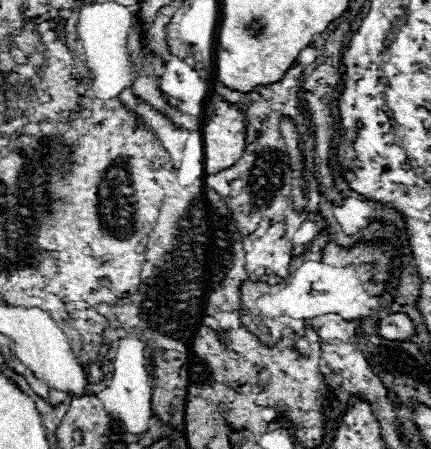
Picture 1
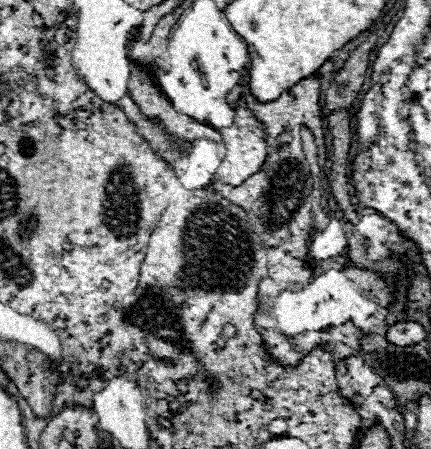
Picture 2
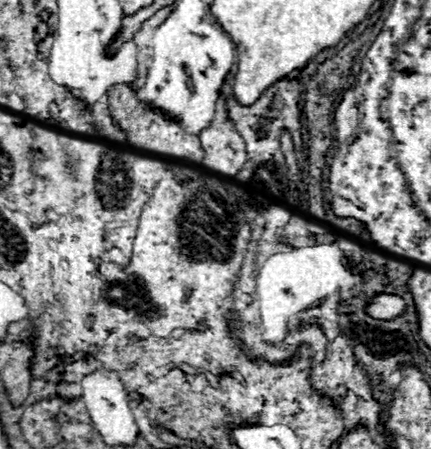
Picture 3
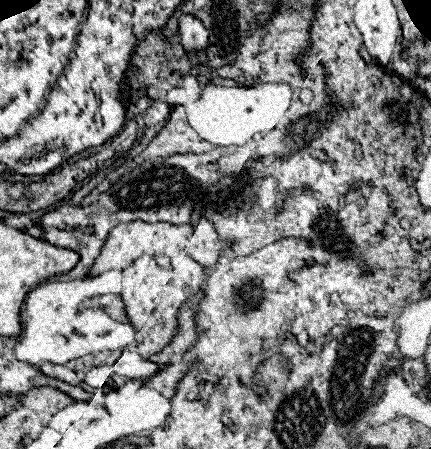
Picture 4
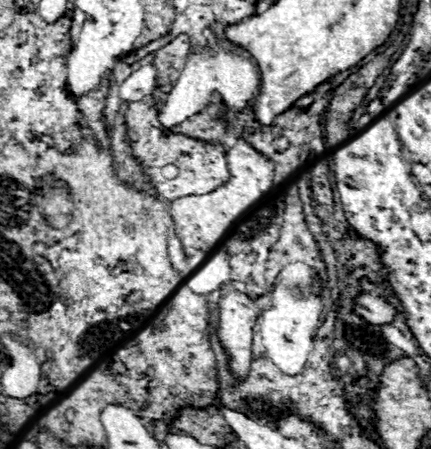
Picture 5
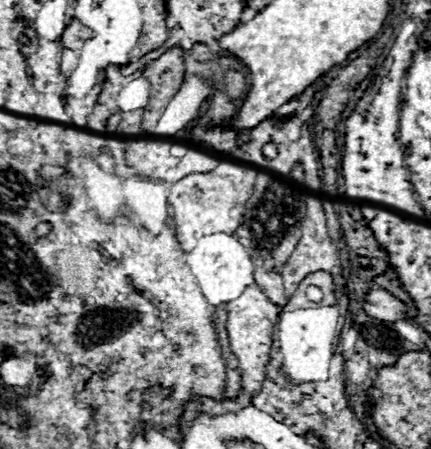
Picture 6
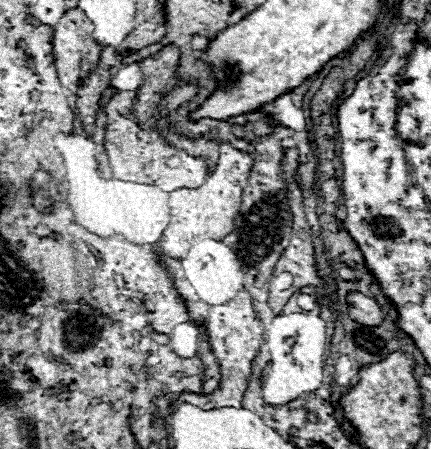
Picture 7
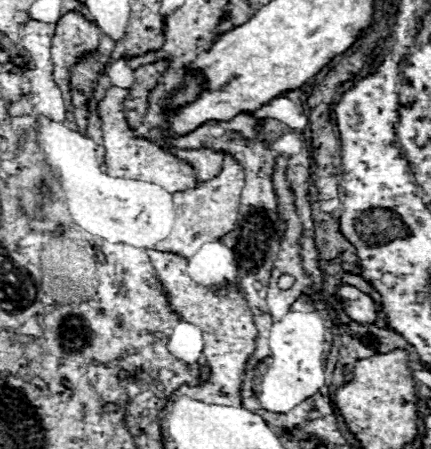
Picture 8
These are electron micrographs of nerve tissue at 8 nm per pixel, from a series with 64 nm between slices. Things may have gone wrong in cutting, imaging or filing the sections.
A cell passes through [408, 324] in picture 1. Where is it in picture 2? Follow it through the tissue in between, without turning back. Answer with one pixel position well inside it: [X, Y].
[407, 333]

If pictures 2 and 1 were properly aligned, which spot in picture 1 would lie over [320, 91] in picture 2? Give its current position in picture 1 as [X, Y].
[295, 85]

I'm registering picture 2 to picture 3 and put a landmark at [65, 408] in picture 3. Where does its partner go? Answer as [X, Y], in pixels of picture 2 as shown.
[83, 428]

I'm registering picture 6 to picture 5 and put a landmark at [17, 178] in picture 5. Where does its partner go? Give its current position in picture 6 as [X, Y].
[19, 167]

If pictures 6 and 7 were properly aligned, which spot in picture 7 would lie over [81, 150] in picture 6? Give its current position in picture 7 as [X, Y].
[72, 158]

